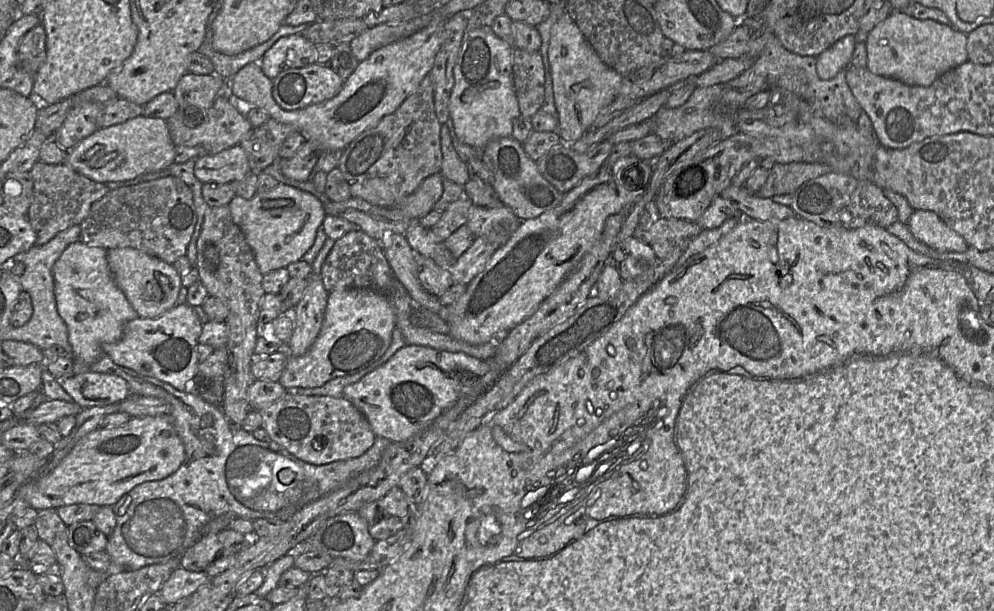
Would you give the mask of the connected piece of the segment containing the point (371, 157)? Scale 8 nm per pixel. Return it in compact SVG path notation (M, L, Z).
M430 72L398 109L373 128L359 134L342 152L338 169L350 185L352 197L377 206L398 206L442 166L441 127L434 106Z

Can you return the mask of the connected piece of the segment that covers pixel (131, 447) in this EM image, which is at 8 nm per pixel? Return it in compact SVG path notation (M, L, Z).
M161 414L157 416L134 417L121 426L112 427L112 428L97 428L91 431L90 433L86 434L74 446L71 452L62 460L62 462L55 469L53 469L50 473L41 475L39 477L36 477L37 473L39 469L45 464L45 460L29 452L27 449L26 450L13 450L13 451L15 451L15 454L9 460L8 471L21 473L25 476L25 483L23 483L18 488L18 490L15 493L15 496L24 498L27 501L27 503L36 510L47 509L47 508L57 509L61 506L78 504L78 503L95 504L100 507L103 507L103 506L112 507L114 504L116 504L120 500L120 498L123 495L130 492L134 487L144 482L162 480L170 476L171 474L175 473L185 459L184 445L175 430L173 421L169 414Z

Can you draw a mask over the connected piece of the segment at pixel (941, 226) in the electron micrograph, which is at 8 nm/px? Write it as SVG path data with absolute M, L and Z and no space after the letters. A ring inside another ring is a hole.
M915 210L907 226L914 237L925 245L942 252L964 252L969 245L934 211Z

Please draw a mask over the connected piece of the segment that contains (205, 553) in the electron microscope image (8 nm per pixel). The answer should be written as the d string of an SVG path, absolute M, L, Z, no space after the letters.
M203 534L180 557L180 566L188 571L205 571L221 552L218 534Z

